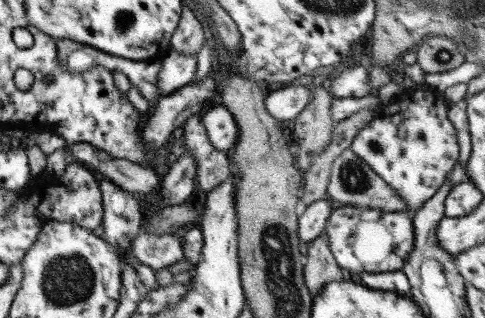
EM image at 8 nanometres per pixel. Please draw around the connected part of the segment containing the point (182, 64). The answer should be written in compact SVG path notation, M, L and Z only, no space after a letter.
M169 50L161 58L159 67L157 78L159 97L167 96L187 85L195 76L195 65L197 65L195 54L179 54L175 50Z

